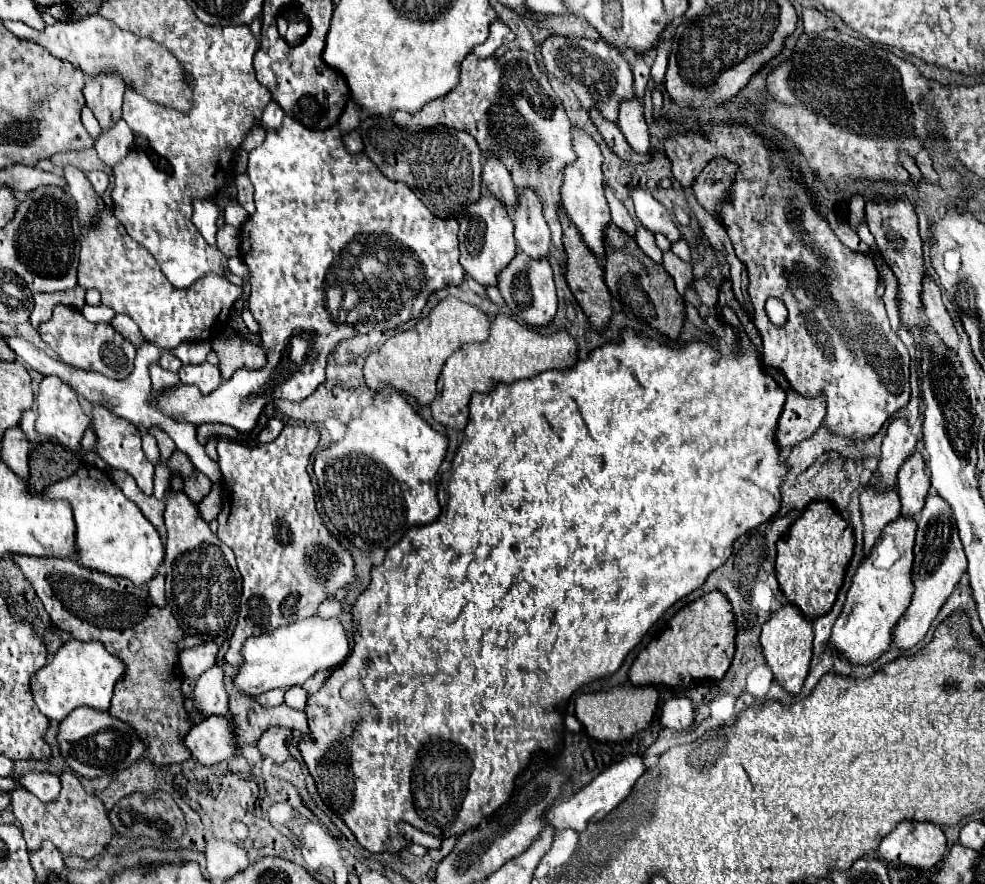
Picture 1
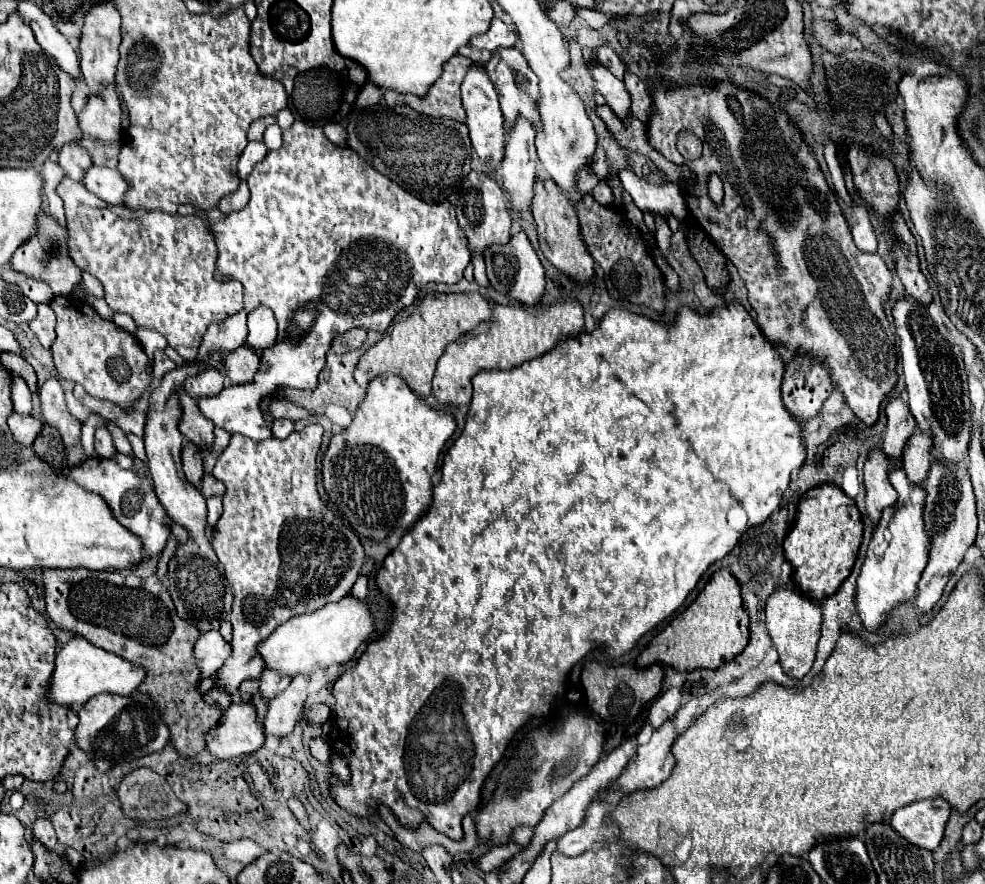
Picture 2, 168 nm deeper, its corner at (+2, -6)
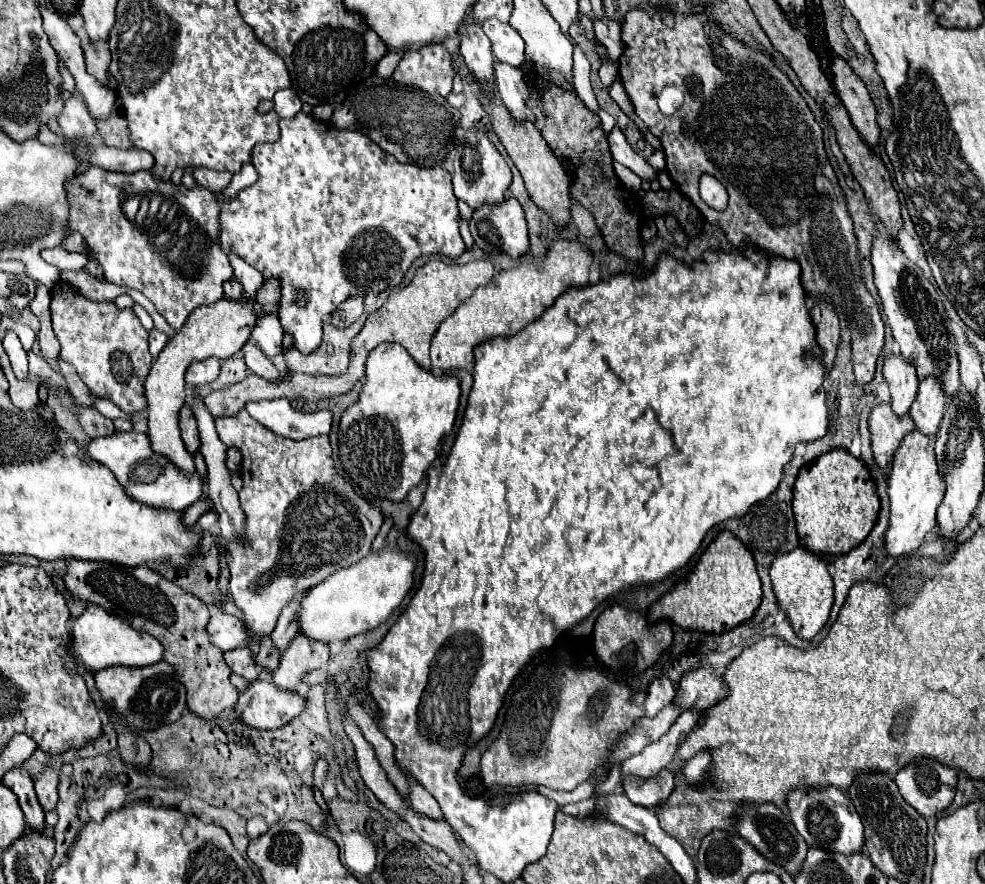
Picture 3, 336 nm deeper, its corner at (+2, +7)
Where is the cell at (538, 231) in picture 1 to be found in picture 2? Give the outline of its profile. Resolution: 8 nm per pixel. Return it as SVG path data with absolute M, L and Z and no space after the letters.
M516 117L504 143L504 161L500 163L502 185L510 195L510 203L520 213L528 213L532 205L532 185L538 163L534 135L532 125L524 117Z

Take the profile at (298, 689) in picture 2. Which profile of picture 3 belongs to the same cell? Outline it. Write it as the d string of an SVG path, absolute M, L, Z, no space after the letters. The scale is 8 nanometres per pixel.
M296 636L284 656L280 658L278 670L272 674L274 686L290 692L302 692L306 688L304 676L310 670L326 668L328 664L328 646L312 644L304 636Z

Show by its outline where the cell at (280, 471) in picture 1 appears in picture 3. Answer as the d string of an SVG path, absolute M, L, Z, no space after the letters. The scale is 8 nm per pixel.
M244 410L236 416L216 420L216 430L226 446L236 446L242 454L242 480L244 486L238 492L240 506L246 514L244 534L228 540L226 548L230 552L230 594L234 604L242 610L246 646L252 646L254 636L262 640L270 636L282 608L296 596L304 594L312 586L328 580L336 570L348 568L370 554L370 544L374 542L380 526L382 514L378 508L370 506L360 492L356 492L334 468L332 448L328 436L312 436L306 440L290 440L276 436L262 424L256 424Z

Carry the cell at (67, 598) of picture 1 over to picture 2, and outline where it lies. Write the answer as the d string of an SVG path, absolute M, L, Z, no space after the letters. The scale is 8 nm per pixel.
M44 569L44 593L46 593L46 611L52 621L62 627L70 629L76 635L86 637L94 645L118 653L120 657L144 665L146 679L138 687L138 691L148 693L156 703L172 731L170 743L186 757L196 757L200 751L206 749L206 733L212 729L220 717L222 709L216 705L208 705L198 689L200 683L200 669L194 657L194 643L196 643L196 625L190 625L182 617L178 617L170 593L158 583L154 575L148 579L140 579L134 571L88 571L88 569Z

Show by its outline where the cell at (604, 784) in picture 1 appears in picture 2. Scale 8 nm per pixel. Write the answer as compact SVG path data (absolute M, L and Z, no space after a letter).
M666 721L666 725L652 733L652 739L648 743L638 747L634 761L630 761L626 771L608 789L624 789L630 793L636 789L652 789L666 781L674 765L670 749L676 735L676 723Z

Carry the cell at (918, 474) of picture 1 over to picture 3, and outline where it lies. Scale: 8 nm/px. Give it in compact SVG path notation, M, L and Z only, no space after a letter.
M936 378L922 380L918 396L908 412L908 416L914 420L916 430L924 436L936 436L944 414L944 404L944 392L940 392L940 384L936 384Z

